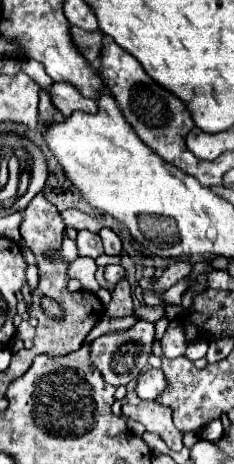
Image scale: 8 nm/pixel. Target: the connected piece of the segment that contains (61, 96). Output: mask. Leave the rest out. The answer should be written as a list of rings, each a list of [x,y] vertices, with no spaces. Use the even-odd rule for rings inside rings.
[[[54,82],[50,86],[50,98],[52,104],[68,118],[72,116],[74,110],[84,110],[84,112],[96,112],[96,102],[92,98],[84,98],[76,88],[68,82]]]

